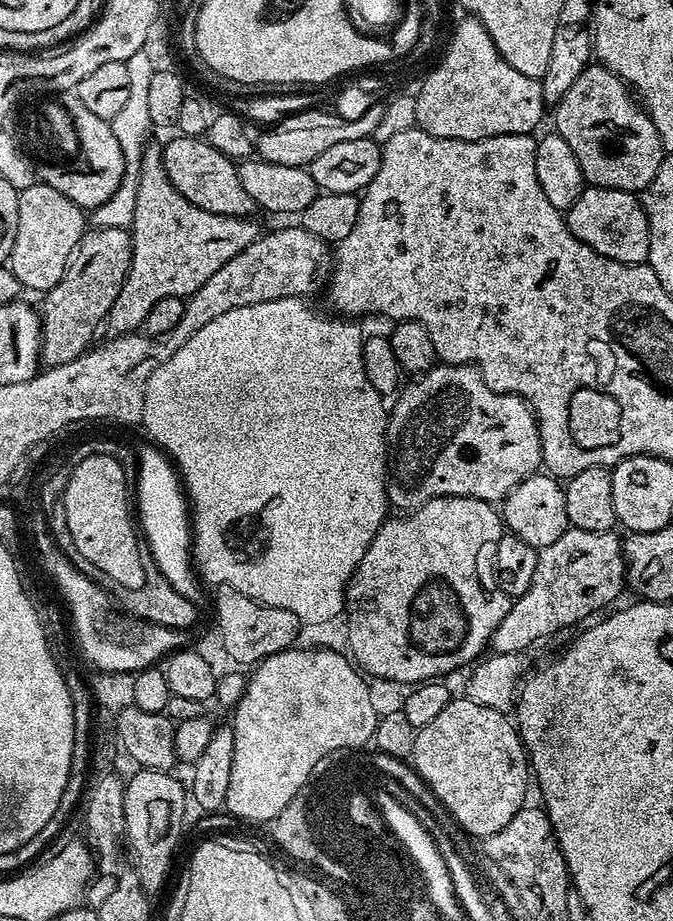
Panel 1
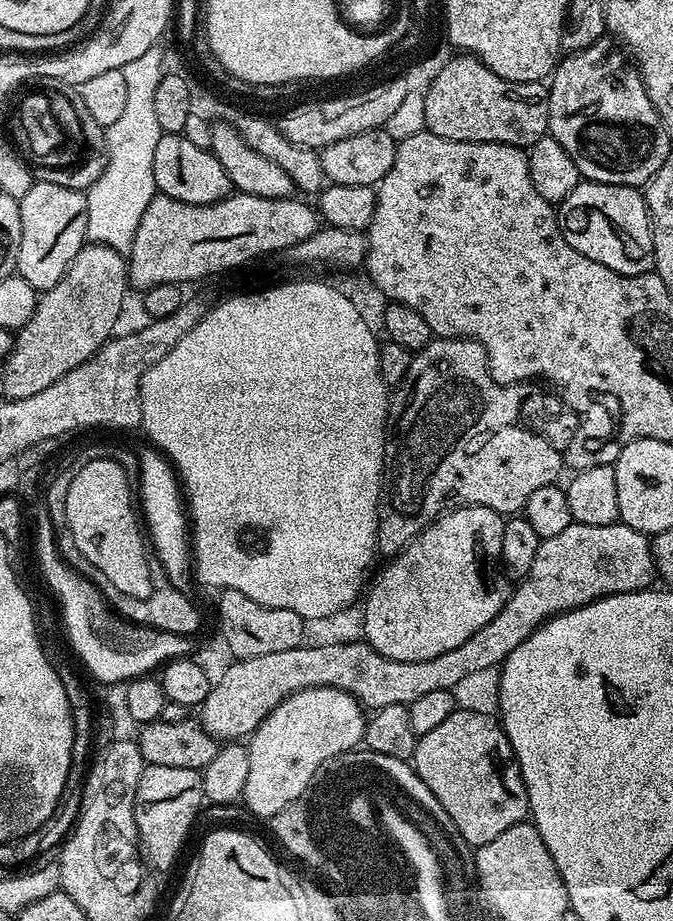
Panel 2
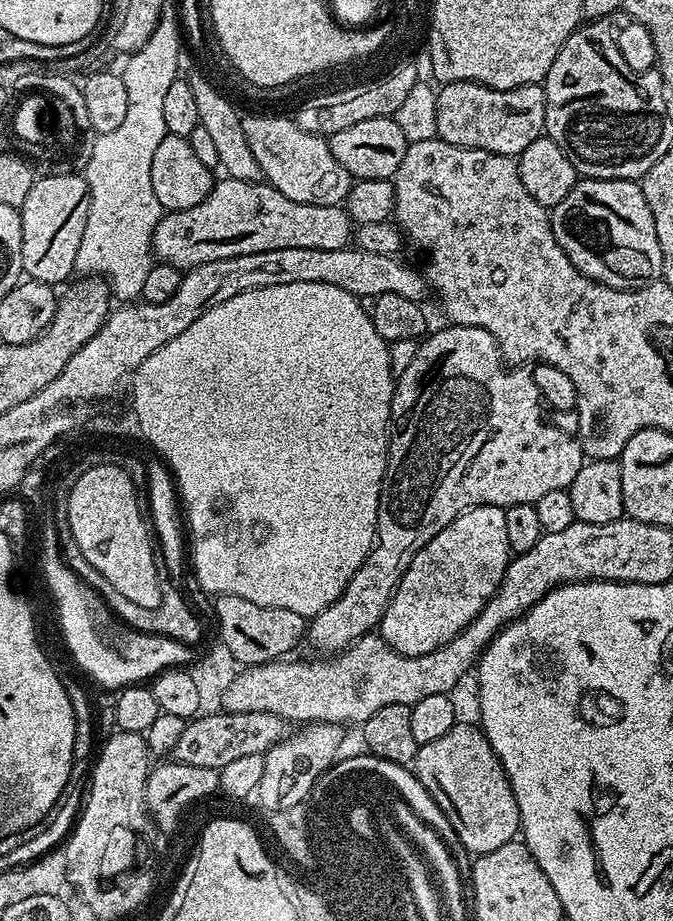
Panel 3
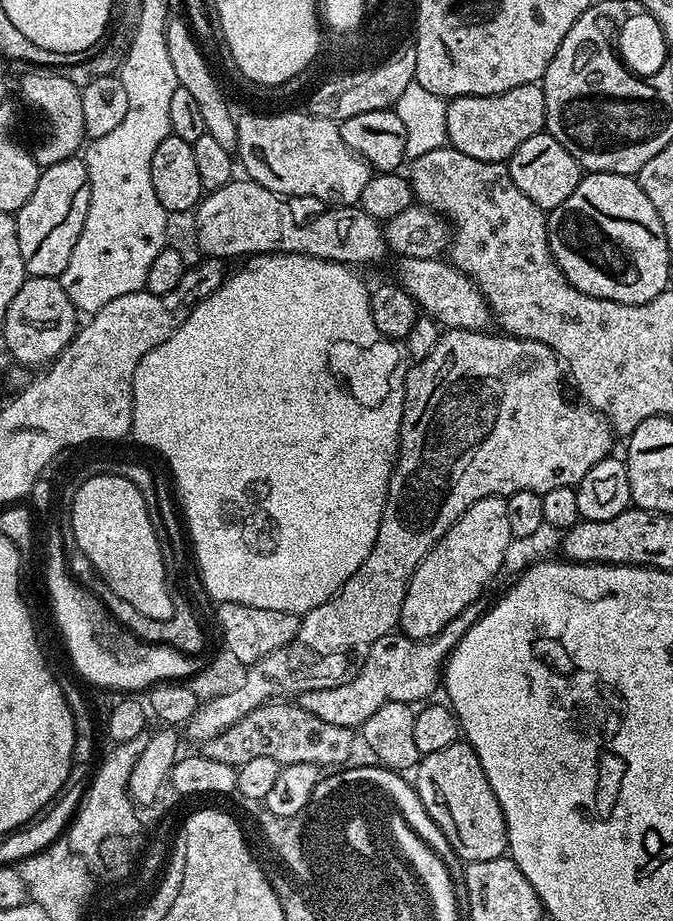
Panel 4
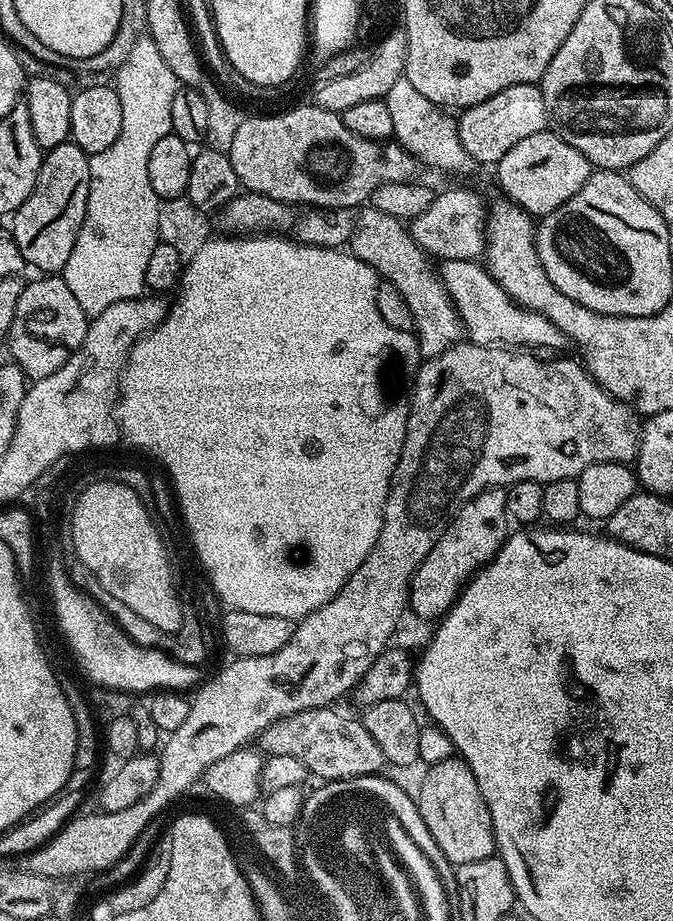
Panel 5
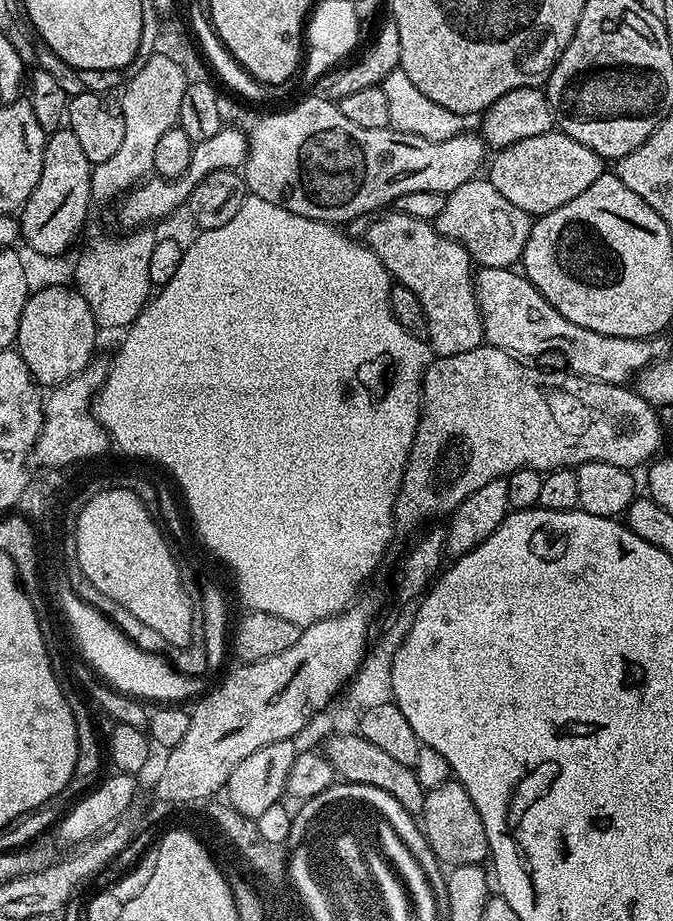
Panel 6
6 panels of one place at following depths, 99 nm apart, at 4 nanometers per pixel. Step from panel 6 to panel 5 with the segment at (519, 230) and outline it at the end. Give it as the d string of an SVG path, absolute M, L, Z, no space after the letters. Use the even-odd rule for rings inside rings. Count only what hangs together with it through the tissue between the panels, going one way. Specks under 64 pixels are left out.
M448 188L445 192L437 191L436 200L430 202L430 207L423 214L418 214L418 218L410 221L410 231L414 242L418 242L418 246L422 246L422 250L437 261L479 261L486 252L486 204L484 208L483 198L468 188Z

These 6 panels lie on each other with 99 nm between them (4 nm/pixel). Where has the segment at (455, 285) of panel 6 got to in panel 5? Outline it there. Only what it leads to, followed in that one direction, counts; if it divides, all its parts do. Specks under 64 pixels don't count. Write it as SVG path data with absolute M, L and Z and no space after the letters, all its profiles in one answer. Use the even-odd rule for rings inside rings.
M371 206L309 211L308 229L298 236L302 244L317 244L320 248L338 248L366 262L381 281L398 286L414 314L414 335L424 360L438 358L446 350L461 343L464 323L440 280L437 265L427 252L414 242L409 225Z

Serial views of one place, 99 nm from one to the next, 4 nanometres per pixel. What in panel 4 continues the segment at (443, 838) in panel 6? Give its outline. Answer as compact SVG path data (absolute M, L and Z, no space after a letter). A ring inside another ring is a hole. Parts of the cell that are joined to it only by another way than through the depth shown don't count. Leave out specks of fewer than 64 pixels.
M457 742L445 746L443 750L434 750L434 754L421 756L420 763L414 769L414 783L418 798L422 798L422 806L430 813L430 818L438 822L438 830L446 834L450 846L468 864L474 862L490 862L490 858L498 858L508 851L508 835L506 822L502 814L502 806L498 806L498 798L494 798L494 790L482 770L482 762L478 762L478 754L467 742Z

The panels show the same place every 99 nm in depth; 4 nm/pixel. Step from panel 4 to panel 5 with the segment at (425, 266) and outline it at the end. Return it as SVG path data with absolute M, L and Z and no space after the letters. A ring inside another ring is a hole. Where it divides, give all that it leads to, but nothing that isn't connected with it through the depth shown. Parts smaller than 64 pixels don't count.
M441 260L438 264L440 280L464 323L464 336L471 343L482 346L507 346L513 350L540 350L560 348L566 338L550 318L542 318L529 308L523 308L492 277L483 263L475 260Z

